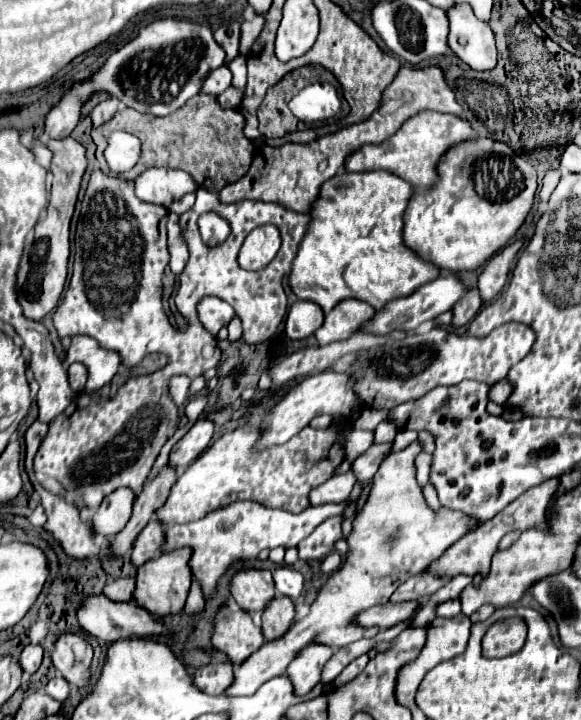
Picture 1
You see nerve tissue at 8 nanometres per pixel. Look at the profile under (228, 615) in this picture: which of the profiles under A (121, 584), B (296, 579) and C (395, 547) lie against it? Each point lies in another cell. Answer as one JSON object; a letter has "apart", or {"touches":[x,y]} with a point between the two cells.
{"A":"apart","B":"apart","C":{"touches":[250,654]}}

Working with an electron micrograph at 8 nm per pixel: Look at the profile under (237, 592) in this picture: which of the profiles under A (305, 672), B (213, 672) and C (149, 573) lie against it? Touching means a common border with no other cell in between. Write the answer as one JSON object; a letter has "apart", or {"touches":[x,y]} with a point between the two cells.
{"A":"apart","B":"apart","C":"apart"}

